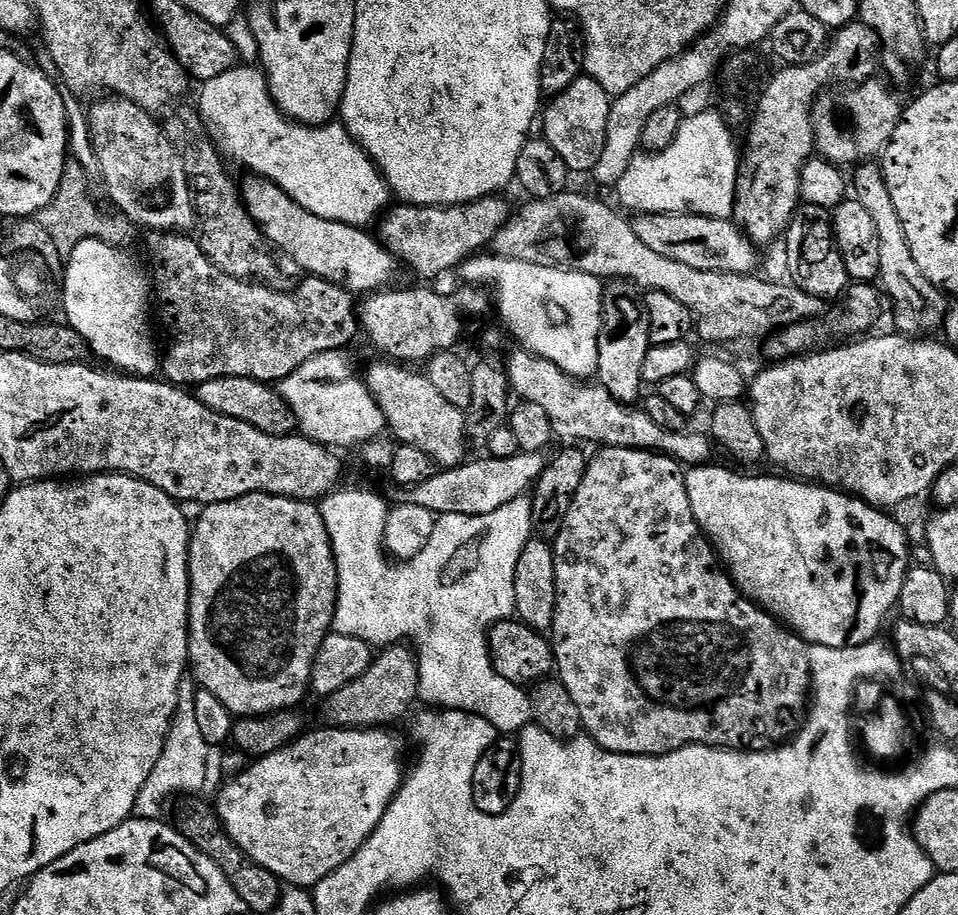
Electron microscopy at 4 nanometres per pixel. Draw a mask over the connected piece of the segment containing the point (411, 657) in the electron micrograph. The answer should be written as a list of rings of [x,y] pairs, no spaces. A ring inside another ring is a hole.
[[[404,644],[389,645],[375,655],[361,678],[348,683],[342,690],[325,697],[324,714],[335,727],[385,727],[400,719],[417,701],[420,690],[420,671],[415,651]]]

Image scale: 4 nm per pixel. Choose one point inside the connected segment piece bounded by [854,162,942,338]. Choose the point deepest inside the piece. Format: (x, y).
(908, 290)

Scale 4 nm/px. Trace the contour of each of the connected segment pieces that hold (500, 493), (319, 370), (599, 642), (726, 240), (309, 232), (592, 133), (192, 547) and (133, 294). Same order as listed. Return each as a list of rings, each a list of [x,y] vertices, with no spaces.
[[[520,452],[514,458],[494,458],[485,455],[484,460],[469,459],[456,468],[438,470],[434,478],[407,489],[407,503],[426,506],[437,517],[450,514],[481,516],[494,514],[510,502],[521,499],[533,491],[534,485],[544,472],[545,457],[539,452]]]
[[[344,350],[318,354],[310,358],[310,362],[302,362],[294,374],[279,381],[278,391],[296,417],[299,431],[315,444],[348,448],[351,444],[364,444],[375,436],[385,435],[382,410],[370,394],[367,379],[356,373],[348,354]]]
[[[601,447],[600,452],[588,461],[588,469],[582,478],[582,486],[578,486],[578,494],[574,494],[574,506],[570,506],[570,514],[562,522],[562,530],[552,544],[554,554],[554,574],[556,575],[556,609],[554,610],[554,622],[550,633],[552,653],[556,659],[555,671],[558,673],[560,683],[566,686],[570,698],[574,698],[574,706],[578,706],[580,723],[583,731],[592,737],[598,746],[602,746],[608,752],[617,752],[627,756],[665,756],[679,748],[685,748],[691,744],[705,744],[707,748],[722,748],[725,750],[747,750],[749,752],[767,752],[785,742],[791,741],[799,733],[802,721],[806,716],[806,703],[804,704],[803,692],[807,693],[810,688],[810,677],[812,675],[812,663],[808,657],[809,645],[805,644],[801,636],[784,627],[775,616],[759,608],[752,603],[732,581],[732,577],[722,567],[718,559],[717,549],[713,548],[708,537],[698,526],[694,518],[694,510],[690,506],[690,494],[686,494],[686,482],[684,481],[685,469],[677,464],[669,456],[661,456],[658,452],[639,452],[633,448],[605,448]]]
[[[646,212],[637,215],[631,225],[634,234],[646,242],[648,249],[670,258],[670,262],[683,262],[693,270],[751,276],[760,264],[757,245],[753,244],[735,219],[723,220],[689,212]]]
[[[251,174],[245,177],[244,184],[242,180],[242,195],[250,218],[254,218],[259,228],[263,228],[264,239],[269,240],[276,248],[282,249],[298,265],[301,273],[317,276],[320,280],[329,280],[331,284],[342,284],[353,294],[359,294],[359,292],[375,294],[391,285],[388,283],[395,278],[396,268],[398,269],[397,257],[393,256],[373,233],[371,236],[371,231],[326,218],[318,218],[318,214],[310,214],[310,210],[298,206],[298,202],[294,202],[294,198],[286,194],[286,190],[282,190],[266,177]]]
[[[585,74],[577,78],[561,96],[551,97],[549,104],[552,105],[549,108],[547,105],[542,112],[543,139],[558,150],[569,173],[591,173],[598,166],[598,158],[602,158],[602,146],[606,146],[606,118],[610,118],[612,105],[608,92]]]
[[[255,492],[254,494],[246,494],[237,500],[227,500],[226,502],[218,502],[205,507],[204,513],[200,519],[195,521],[194,527],[190,532],[190,543],[188,545],[188,659],[191,667],[196,667],[194,680],[201,689],[209,691],[222,702],[222,706],[229,709],[233,717],[243,718],[246,716],[269,716],[272,712],[282,712],[285,710],[295,709],[296,704],[300,704],[304,700],[304,695],[309,695],[310,685],[312,683],[312,667],[316,661],[318,650],[322,646],[322,642],[333,631],[332,623],[334,622],[334,614],[336,613],[336,599],[338,598],[338,570],[336,569],[336,559],[334,558],[334,550],[330,542],[330,534],[326,530],[326,522],[322,518],[319,507],[315,503],[306,500],[295,500],[294,498],[286,498],[285,496],[271,496],[265,492]]]
[[[88,240],[79,243],[74,252],[66,259],[64,274],[64,316],[68,325],[105,360],[105,365],[131,374],[137,378],[152,378],[161,371],[162,356],[156,353],[156,340],[152,337],[152,320],[148,317],[148,296],[150,300],[150,280],[140,269],[138,261],[131,251],[115,248],[100,240]]]

